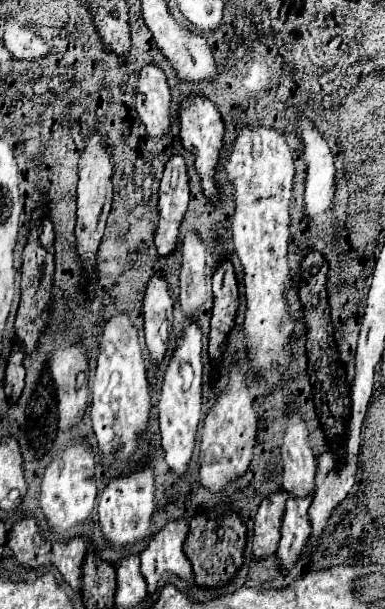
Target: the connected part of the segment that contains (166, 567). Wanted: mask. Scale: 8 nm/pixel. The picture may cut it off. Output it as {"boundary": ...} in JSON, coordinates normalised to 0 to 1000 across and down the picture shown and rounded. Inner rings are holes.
{"boundary":[[[444,852],[423,869],[397,878],[387,895],[366,905],[366,941],[397,974],[413,964],[423,941],[449,941],[475,951],[496,951],[496,924],[475,908],[475,888],[486,878],[486,852]]]}

